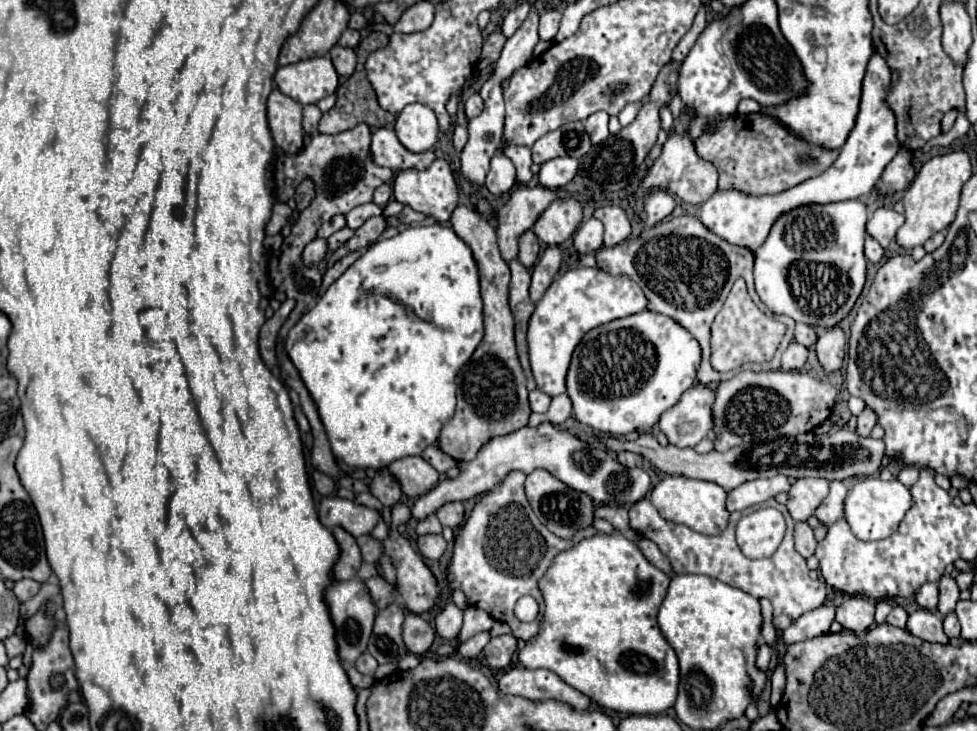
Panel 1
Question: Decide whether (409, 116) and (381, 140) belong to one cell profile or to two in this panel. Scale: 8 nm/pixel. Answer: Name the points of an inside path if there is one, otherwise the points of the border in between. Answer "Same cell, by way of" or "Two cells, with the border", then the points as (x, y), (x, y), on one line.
Two cells, with the border (392, 127), (396, 132), (398, 141), (408, 151), (423, 153), (424, 151), (434, 149)

